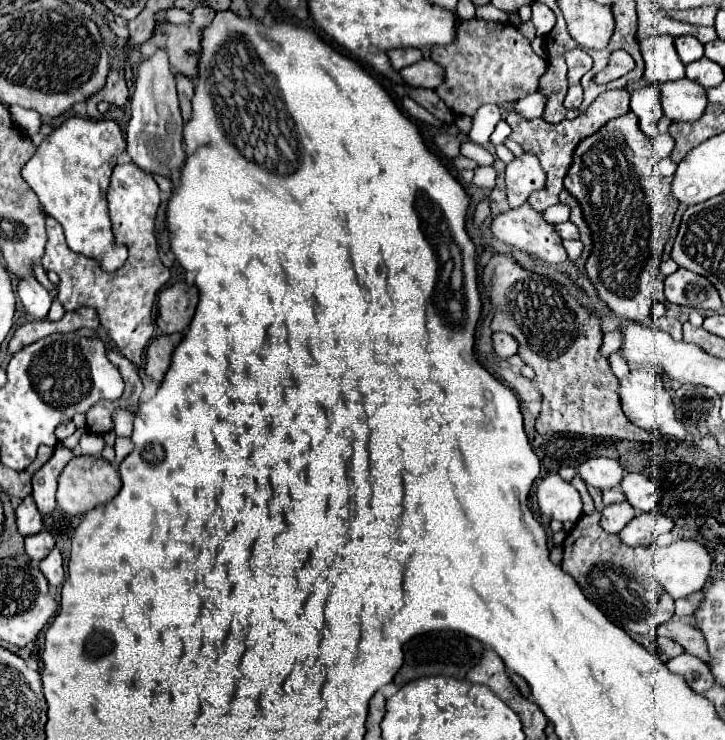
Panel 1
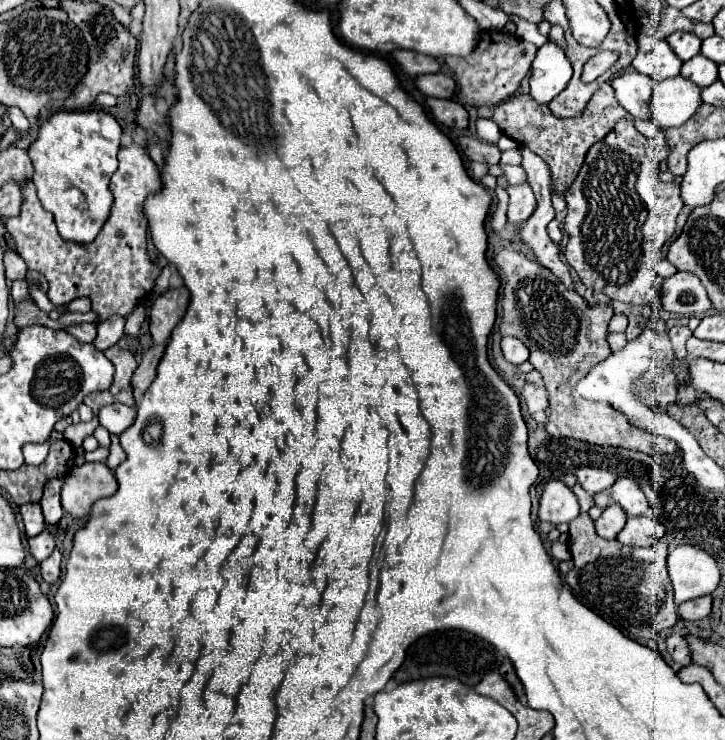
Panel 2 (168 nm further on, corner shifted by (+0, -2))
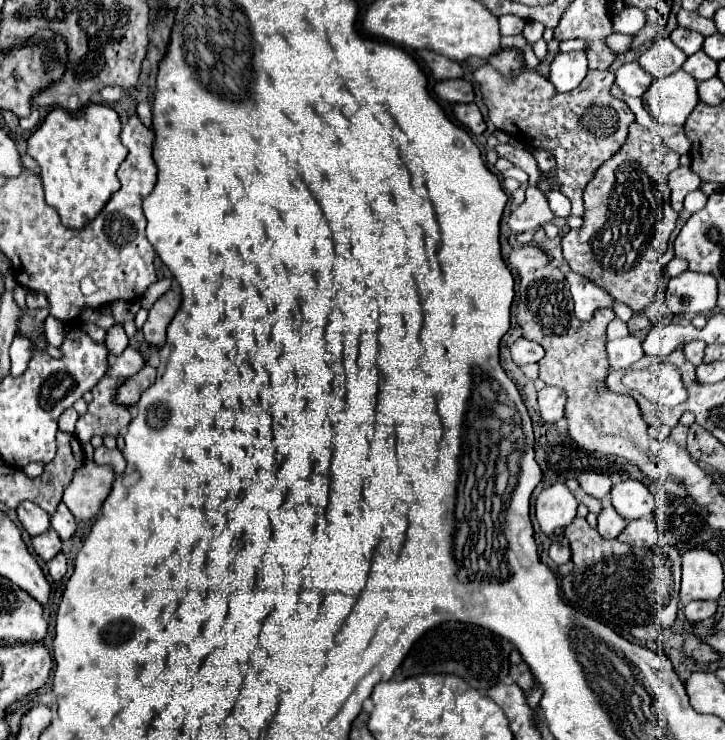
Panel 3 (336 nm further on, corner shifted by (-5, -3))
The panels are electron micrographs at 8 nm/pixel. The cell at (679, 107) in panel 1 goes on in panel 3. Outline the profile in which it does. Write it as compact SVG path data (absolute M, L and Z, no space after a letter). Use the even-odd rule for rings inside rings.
M679 69L673 75L653 79L641 99L643 107L655 121L683 125L699 103L697 81L695 77L689 77L683 69Z

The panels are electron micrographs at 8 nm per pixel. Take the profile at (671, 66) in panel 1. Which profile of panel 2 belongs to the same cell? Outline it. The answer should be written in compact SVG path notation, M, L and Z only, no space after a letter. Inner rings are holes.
M640 36L638 54L632 66L640 74L646 74L652 80L660 82L678 76L682 68L682 60L674 54L674 50L668 46L666 40L656 40L654 36Z

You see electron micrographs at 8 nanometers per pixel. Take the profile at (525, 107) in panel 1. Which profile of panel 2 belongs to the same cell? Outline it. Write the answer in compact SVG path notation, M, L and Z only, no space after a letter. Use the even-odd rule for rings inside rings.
M546 42L538 48L530 72L530 96L538 104L548 104L566 88L572 76L572 66L564 56L564 50L554 42Z

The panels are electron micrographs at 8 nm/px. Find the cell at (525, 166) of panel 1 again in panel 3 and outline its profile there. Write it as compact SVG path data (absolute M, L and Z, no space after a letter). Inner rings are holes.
M527 187L527 199L509 217L509 229L517 235L523 231L539 229L553 221L555 213L549 209L547 197L537 187Z

